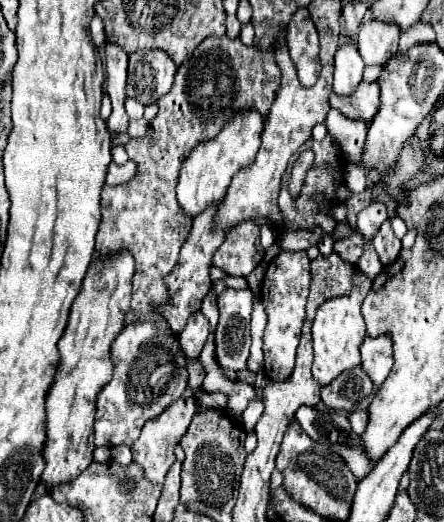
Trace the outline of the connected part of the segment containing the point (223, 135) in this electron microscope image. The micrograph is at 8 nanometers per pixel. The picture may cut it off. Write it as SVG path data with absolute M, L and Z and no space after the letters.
M242 108L230 122L226 122L224 130L220 130L216 138L198 144L186 156L186 160L184 160L182 168L180 168L176 192L178 192L180 206L188 216L196 216L206 206L222 202L222 198L226 196L226 190L228 190L228 186L232 182L232 176L240 168L250 166L254 162L254 156L256 156L256 152L260 148L262 126L264 126L264 118L260 116L258 110Z

